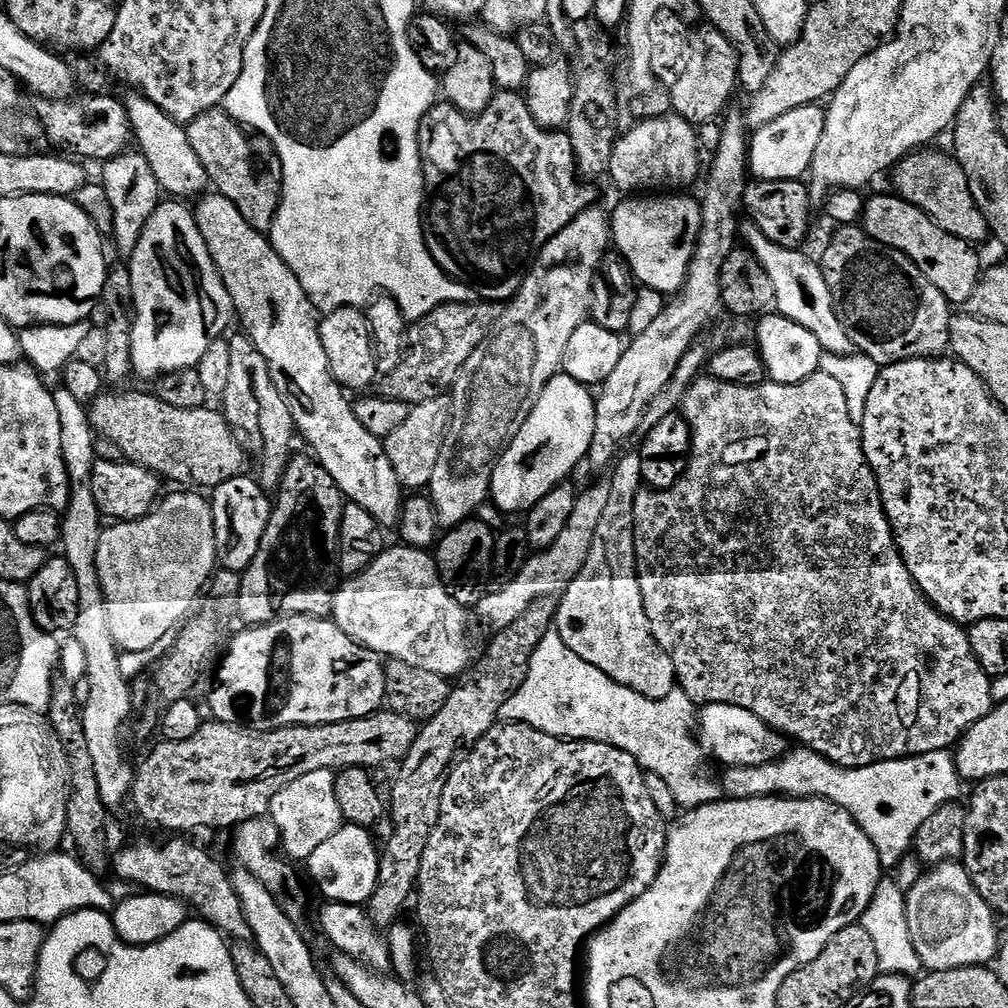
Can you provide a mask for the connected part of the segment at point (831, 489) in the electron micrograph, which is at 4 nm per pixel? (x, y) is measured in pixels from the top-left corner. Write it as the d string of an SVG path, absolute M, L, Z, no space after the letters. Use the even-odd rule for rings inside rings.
M819 370L804 381L794 382L793 384L776 384L773 382L742 384L720 380L710 375L696 379L684 396L682 405L694 433L692 438L693 453L690 457L690 463L683 476L672 487L651 493L653 496L648 500L648 532L652 535L652 544L656 547L656 556L660 559L661 566L664 567L664 592L668 595L669 606L672 607L672 628L676 631L677 638L680 639L681 652L680 656L678 654L678 676L682 681L683 691L687 692L693 701L699 702L701 705L733 704L734 706L742 706L746 710L753 712L755 716L762 718L774 730L779 730L785 737L791 738L793 736L794 739L800 740L796 742L799 742L803 747L811 748L812 751L820 756L825 756L826 759L832 760L835 764L840 764L844 768L861 768L862 766L877 764L883 760L901 760L907 756L921 756L922 754L951 749L959 741L960 737L967 732L971 724L978 722L987 712L992 711L994 707L992 698L993 677L988 676L984 667L980 665L972 649L971 635L965 629L963 632L960 629L963 627L955 619L949 618L947 615L944 615L945 617L940 616L941 609L939 607L936 609L920 593L921 585L913 576L912 571L908 569L904 557L900 555L898 541L892 531L892 522L889 520L887 512L884 511L884 497L880 494L878 473L870 463L870 456L866 451L866 440L862 435L861 425L859 428L856 425L859 424L857 417L850 414L846 390L839 376L831 371L828 372Z

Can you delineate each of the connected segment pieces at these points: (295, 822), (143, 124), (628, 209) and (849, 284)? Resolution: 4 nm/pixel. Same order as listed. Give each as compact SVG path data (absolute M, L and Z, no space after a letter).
M333 770L302 774L302 778L290 782L286 790L278 790L272 800L270 818L280 831L283 851L293 861L307 862L310 854L314 854L314 850L318 850L318 846L322 846L322 842L326 842L326 838L333 836L345 823L343 808L338 800L337 777Z
M132 95L136 96L127 97L126 103L129 116L132 119L134 136L139 151L143 152L144 157L150 162L161 189L165 193L173 192L176 195L173 197L176 198L188 198L184 196L196 195L199 197L201 194L207 193L209 191L210 168L197 151L191 137L188 136L187 127L181 121L169 116L146 95Z
M652 194L649 200L628 198L616 216L614 212L614 244L620 247L619 255L641 285L665 294L675 294L683 287L704 226L701 201L680 195L684 194Z
M840 226L835 229L837 232L833 234L832 241L828 244L828 249L824 252L824 260L822 259L822 267L831 283L838 289L839 295L842 297L842 312L849 321L860 327L859 331L867 336L869 341L880 343L880 348L886 355L892 356L893 361L898 360L923 360L925 358L936 358L948 348L948 343L954 340L954 308L948 299L948 295L940 289L928 275L921 270L919 266L913 262L902 250L898 250L891 243L885 242L881 237L873 234L864 226Z

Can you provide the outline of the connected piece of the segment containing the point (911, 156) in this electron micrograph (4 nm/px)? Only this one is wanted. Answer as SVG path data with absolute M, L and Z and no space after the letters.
M917 150L909 152L894 169L896 175L895 195L908 200L924 209L929 216L942 222L949 232L955 232L962 240L977 242L988 236L990 220L976 209L976 200L972 197L973 181L969 171L955 155L947 156L944 152Z

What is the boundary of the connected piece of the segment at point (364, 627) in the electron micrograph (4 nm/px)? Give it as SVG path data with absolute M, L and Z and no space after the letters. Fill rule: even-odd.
M389 546L367 568L357 571L353 575L356 577L345 588L343 585L336 592L334 619L348 635L365 646L375 646L385 657L397 656L404 660L400 662L426 662L426 667L432 672L440 672L449 678L463 677L474 660L468 649L468 612L452 597L431 551L411 546L399 547Z

